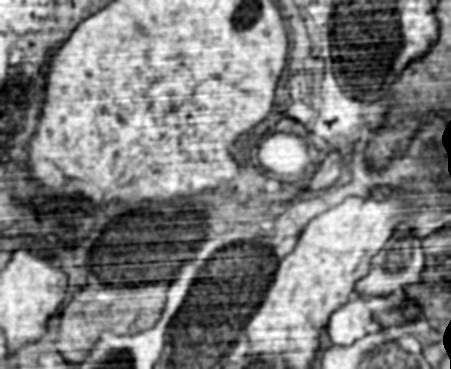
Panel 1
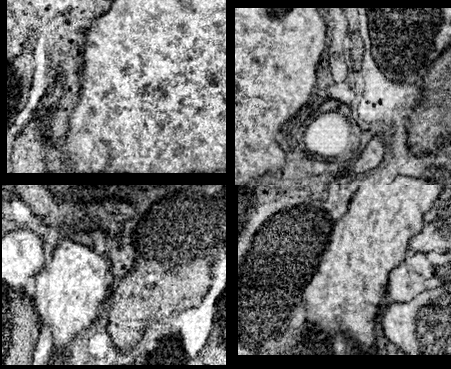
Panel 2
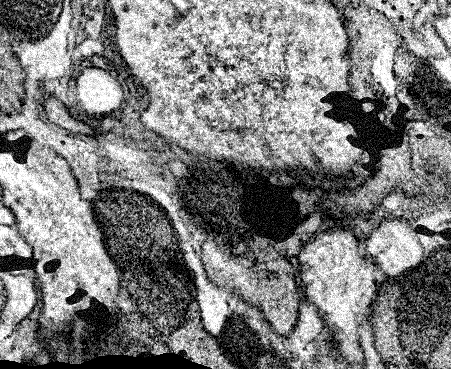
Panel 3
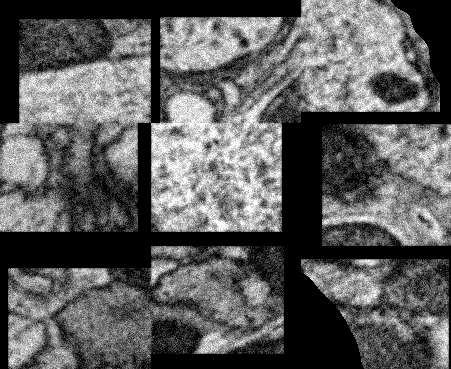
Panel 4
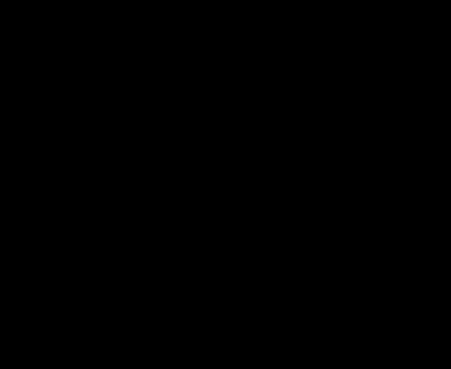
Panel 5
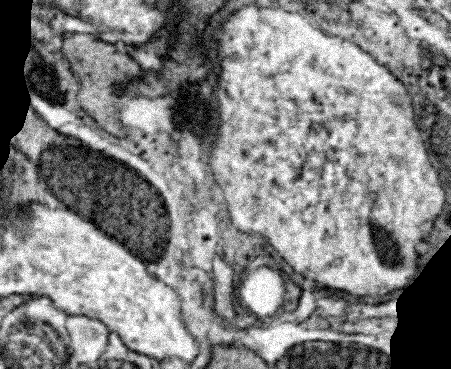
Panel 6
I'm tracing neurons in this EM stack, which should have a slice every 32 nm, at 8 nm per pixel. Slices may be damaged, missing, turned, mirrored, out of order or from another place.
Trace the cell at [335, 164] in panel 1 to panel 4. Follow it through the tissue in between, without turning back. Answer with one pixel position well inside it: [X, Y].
[39, 284]

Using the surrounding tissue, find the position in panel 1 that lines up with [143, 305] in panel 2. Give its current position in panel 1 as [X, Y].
[94, 324]

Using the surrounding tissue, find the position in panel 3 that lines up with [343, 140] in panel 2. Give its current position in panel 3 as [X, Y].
[83, 96]

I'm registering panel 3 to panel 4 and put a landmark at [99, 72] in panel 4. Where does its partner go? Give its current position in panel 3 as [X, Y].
[80, 219]

